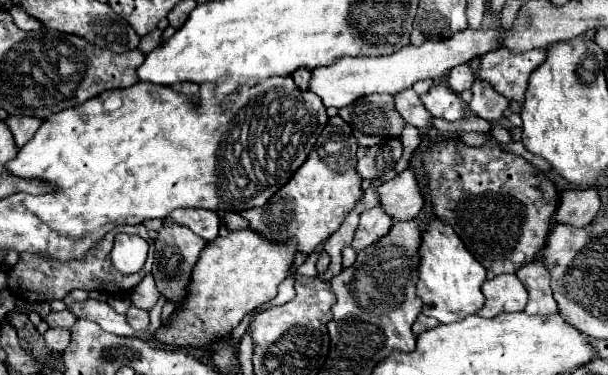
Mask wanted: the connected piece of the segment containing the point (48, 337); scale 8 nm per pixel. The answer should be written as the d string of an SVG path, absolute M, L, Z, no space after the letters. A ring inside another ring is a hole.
M63 327L47 329L43 339L45 339L47 347L51 347L53 351L65 351L69 341L71 341L71 329L63 329Z

